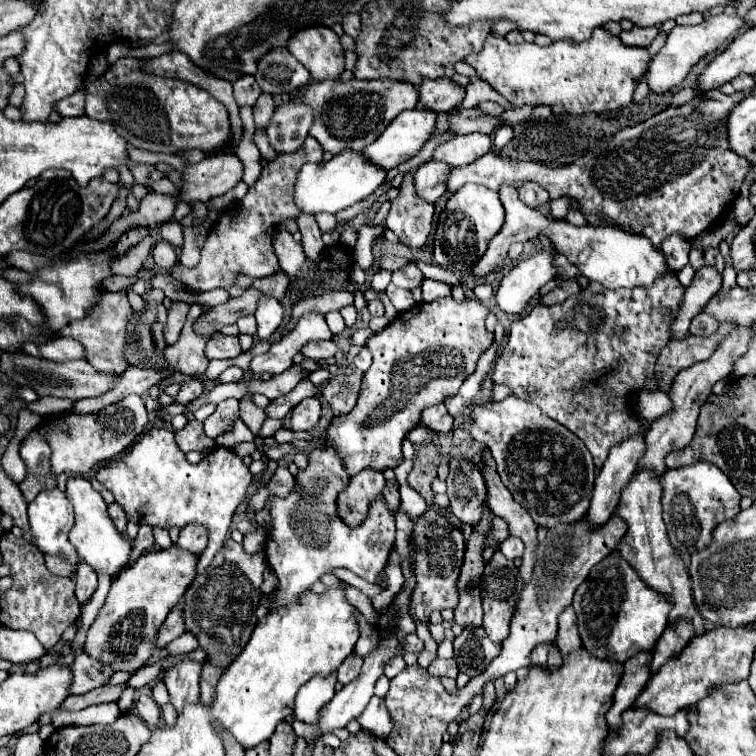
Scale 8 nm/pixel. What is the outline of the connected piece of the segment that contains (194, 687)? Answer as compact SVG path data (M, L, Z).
M181 660L179 664L167 668L163 672L163 682L169 690L171 702L181 712L183 704L199 700L199 678L201 678L201 662L195 660Z

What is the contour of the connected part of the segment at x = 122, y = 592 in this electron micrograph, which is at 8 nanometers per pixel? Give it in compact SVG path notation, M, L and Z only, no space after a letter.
M175 544L167 550L141 554L133 566L121 570L121 574L113 578L107 600L87 630L83 652L109 664L113 672L125 670L135 674L141 670L157 648L157 632L165 622L167 612L183 598L187 586L193 582L195 564L197 556L183 552Z

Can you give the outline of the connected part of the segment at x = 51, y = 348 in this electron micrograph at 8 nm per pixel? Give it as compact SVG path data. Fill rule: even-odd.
M49 338L47 342L39 344L39 350L43 358L53 362L83 358L83 346L73 338Z

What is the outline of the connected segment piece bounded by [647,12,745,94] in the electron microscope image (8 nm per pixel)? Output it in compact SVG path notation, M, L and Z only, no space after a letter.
M737 12L733 14L717 14L717 16L709 16L709 20L703 20L697 26L675 26L671 30L671 34L667 36L665 46L659 50L659 54L651 60L649 64L649 88L653 92L667 92L673 86L681 84L683 78L691 72L691 68L707 54L715 52L719 46L727 44L733 36L737 36L737 32L741 32L741 28L745 26L745 18L739 16Z

